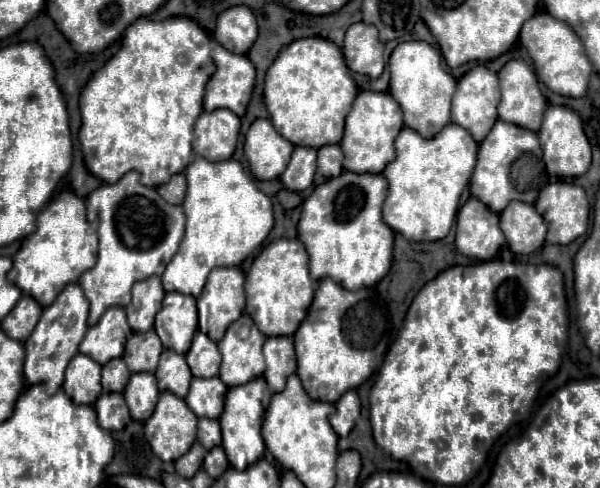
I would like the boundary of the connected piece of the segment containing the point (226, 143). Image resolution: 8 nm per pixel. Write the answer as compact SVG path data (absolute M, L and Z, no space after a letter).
M225 108L203 112L195 122L193 152L205 160L229 160L239 138L239 118Z

